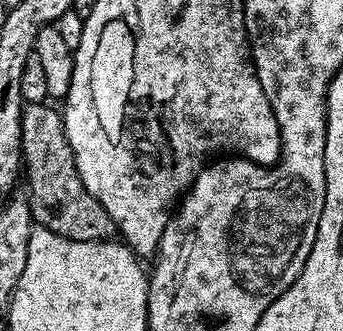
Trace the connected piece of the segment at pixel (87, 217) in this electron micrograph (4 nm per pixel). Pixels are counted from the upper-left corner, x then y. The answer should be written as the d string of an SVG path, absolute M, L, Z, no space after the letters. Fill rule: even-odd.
M26 103L21 114L21 158L25 179L29 181L27 198L33 222L71 241L108 240L115 231L111 217L107 209L87 193L87 185L83 185L83 177L79 177L73 150L67 141L62 112L49 106L53 105Z

